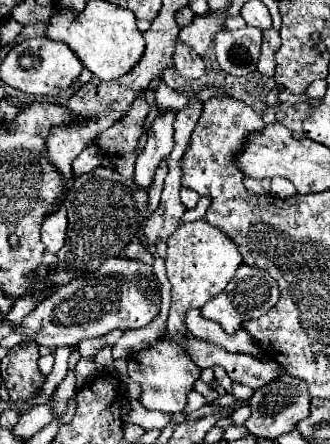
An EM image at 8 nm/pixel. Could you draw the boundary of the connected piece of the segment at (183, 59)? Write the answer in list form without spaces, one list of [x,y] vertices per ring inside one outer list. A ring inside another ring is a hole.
[[[180,38],[174,42],[174,68],[180,76],[188,80],[196,80],[204,74],[204,62],[200,56],[196,56],[190,46],[186,46]]]

